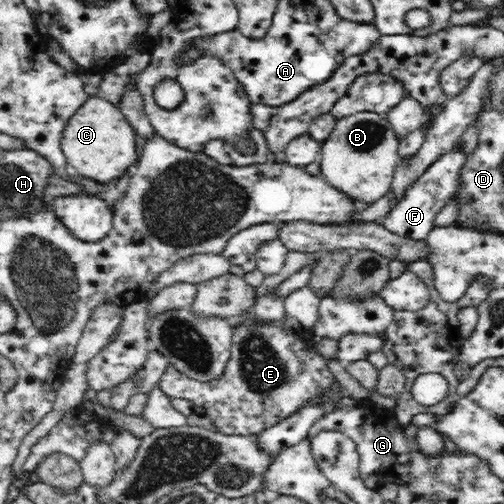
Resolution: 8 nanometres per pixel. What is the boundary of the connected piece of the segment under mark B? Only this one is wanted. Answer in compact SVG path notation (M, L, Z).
M359 112L336 121L334 130L321 144L320 175L353 200L370 205L391 188L395 170L401 163L398 155L400 139L386 115Z

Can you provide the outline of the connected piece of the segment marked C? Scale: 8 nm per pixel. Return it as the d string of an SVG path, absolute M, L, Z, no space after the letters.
M104 95L90 98L68 118L60 138L61 149L64 150L68 162L82 174L102 184L117 180L136 162L136 144L134 130L126 122L125 114L118 106L110 102Z

